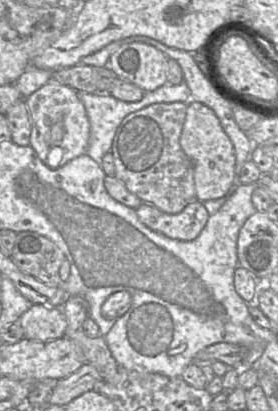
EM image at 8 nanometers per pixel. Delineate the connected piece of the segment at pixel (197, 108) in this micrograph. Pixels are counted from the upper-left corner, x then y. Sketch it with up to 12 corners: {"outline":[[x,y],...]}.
{"outline":[[187,103],[180,145],[196,200],[225,196],[233,144],[211,108]]}

